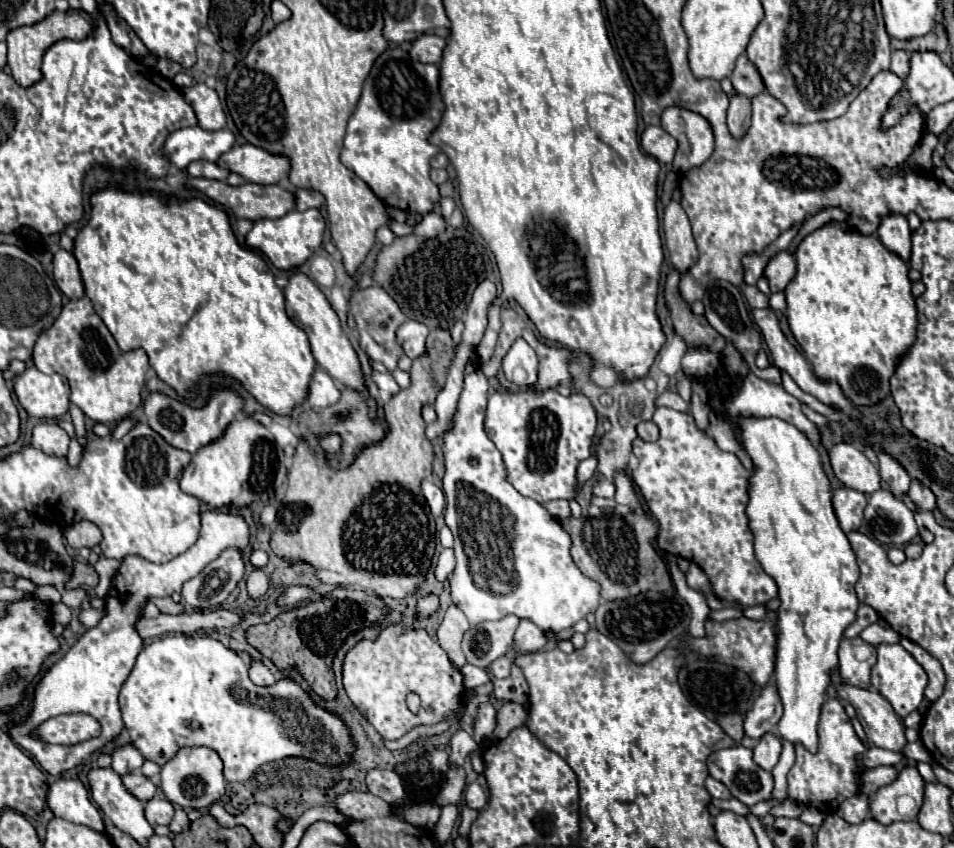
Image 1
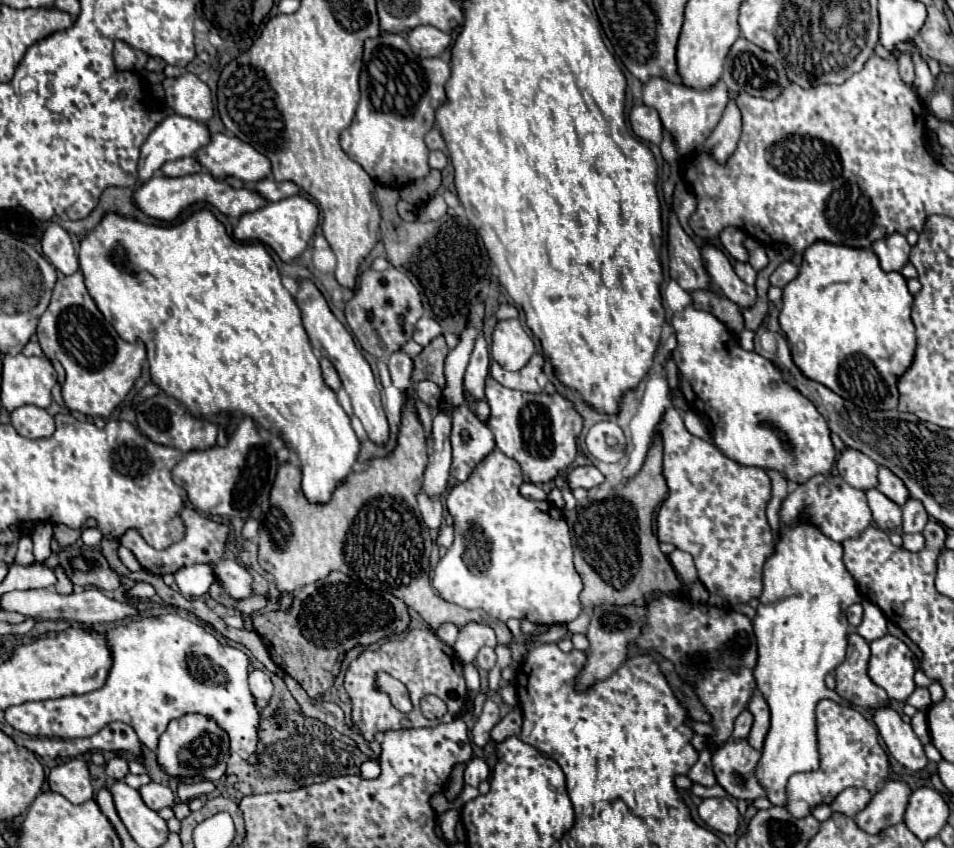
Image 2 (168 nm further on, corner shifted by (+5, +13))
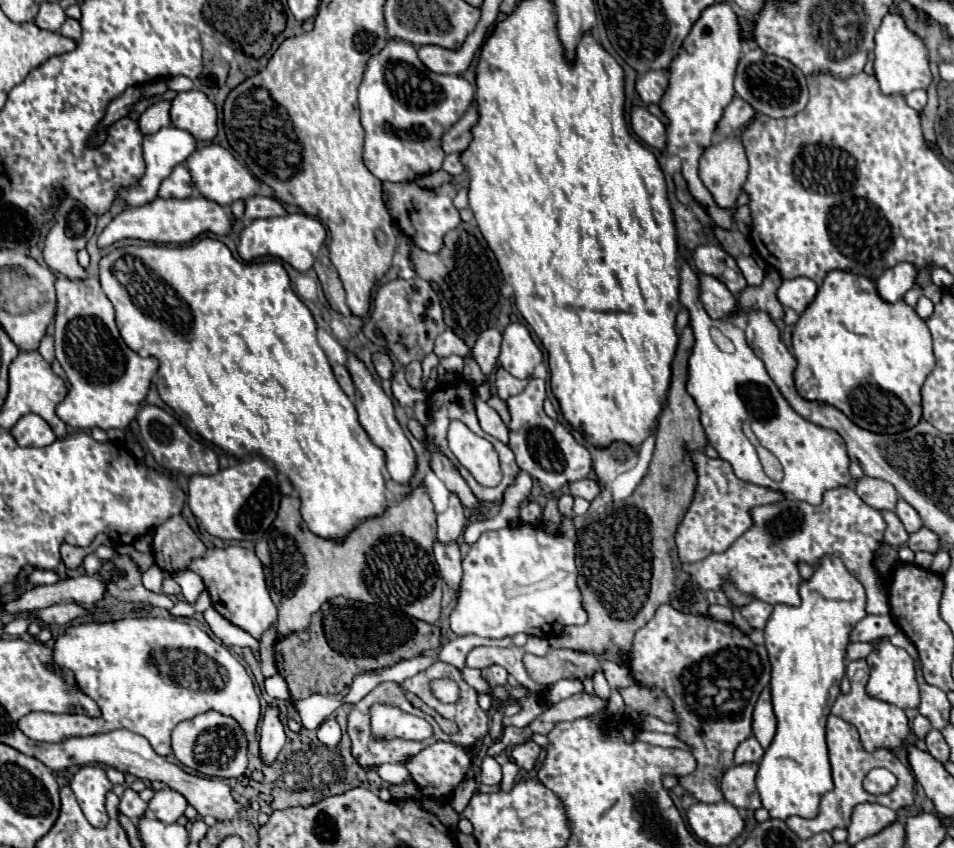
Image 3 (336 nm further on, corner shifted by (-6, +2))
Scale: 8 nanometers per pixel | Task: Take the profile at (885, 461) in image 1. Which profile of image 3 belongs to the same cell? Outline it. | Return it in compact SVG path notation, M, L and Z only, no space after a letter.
M898 501L896 503L896 515L900 517L900 521L904 523L906 531L908 533L914 533L922 527L922 521L920 521L920 515L916 513L916 509L912 509L912 505L908 505L906 501Z

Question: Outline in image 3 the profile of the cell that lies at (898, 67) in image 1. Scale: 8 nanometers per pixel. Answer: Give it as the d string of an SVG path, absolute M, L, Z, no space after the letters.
M916 89L916 91L908 93L908 95L906 95L906 103L908 103L912 109L922 111L924 105L926 105L926 91L924 91L924 89Z

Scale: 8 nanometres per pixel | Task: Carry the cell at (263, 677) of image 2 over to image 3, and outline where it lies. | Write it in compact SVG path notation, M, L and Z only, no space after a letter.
M268 705L260 723L260 755L272 763L286 743L284 721L278 705Z

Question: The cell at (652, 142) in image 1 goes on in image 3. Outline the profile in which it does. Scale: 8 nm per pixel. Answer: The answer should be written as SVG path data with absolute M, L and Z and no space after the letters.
M634 107L632 111L632 131L650 147L666 151L666 127L658 117L654 117L644 107Z

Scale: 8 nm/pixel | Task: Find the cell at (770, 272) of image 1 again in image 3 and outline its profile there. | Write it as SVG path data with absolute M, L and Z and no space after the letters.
M806 277L786 279L778 289L778 301L784 307L794 309L796 313L802 313L806 305L814 299L816 291L818 291L818 285L812 279L806 279Z

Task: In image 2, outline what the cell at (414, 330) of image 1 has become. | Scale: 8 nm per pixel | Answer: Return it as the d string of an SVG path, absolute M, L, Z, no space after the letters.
M423 316L423 318L417 322L417 326L415 326L413 340L415 340L417 344L421 344L421 346L427 346L433 338L437 338L437 336L441 336L441 334L443 334L441 326L439 326L433 318Z

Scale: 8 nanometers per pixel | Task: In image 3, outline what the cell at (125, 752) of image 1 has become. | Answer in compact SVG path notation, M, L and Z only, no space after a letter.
M126 787L124 795L120 799L120 811L124 815L128 815L132 821L136 821L138 817L142 817L146 813L146 803L140 799L140 795L132 787Z

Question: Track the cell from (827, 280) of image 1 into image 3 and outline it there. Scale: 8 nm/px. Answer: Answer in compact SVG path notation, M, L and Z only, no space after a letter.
M840 269L828 273L818 287L812 305L804 309L794 325L792 349L798 361L794 381L804 399L830 403L846 413L858 427L874 433L900 433L920 421L920 389L936 363L932 353L932 337L928 333L928 325L904 299L900 299L896 305L880 301L876 281L868 281L868 277L856 277L856 273L844 273Z

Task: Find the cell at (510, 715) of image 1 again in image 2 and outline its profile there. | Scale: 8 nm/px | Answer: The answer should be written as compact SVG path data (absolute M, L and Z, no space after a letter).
M513 708L513 710L491 730L491 740L500 743L509 736L518 735L521 732L522 720L521 710L519 710L519 708Z

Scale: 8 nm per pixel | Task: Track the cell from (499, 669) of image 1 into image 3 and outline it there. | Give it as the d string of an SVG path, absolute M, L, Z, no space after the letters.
M490 665L486 669L482 669L482 677L490 683L490 685L504 685L508 681L508 671L500 665Z

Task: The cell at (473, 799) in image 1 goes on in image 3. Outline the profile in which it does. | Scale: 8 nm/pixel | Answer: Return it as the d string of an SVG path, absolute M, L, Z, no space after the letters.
M492 757L484 759L480 769L482 769L482 783L484 785L500 785L500 781L502 781L502 769L496 763L496 759L492 759Z

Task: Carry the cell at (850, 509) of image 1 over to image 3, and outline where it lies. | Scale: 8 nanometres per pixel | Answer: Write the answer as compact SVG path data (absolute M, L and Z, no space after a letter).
M836 487L824 493L822 505L814 507L806 501L784 499L774 505L756 507L752 511L754 525L746 531L728 551L706 557L704 561L686 565L700 589L720 589L722 579L730 579L748 595L770 605L786 603L800 605L798 585L802 581L796 563L806 561L812 567L818 565L822 555L836 555L846 569L864 585L868 595L868 613L890 613L888 597L878 587L874 571L876 549L884 543L886 521L880 511L866 505L850 487Z

